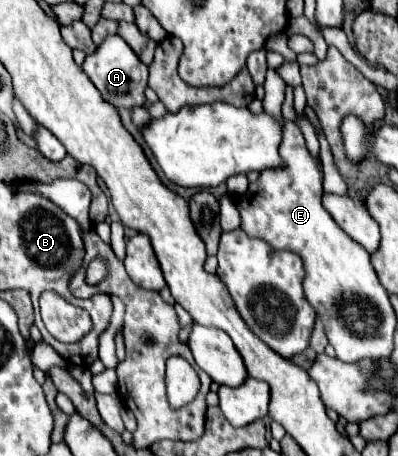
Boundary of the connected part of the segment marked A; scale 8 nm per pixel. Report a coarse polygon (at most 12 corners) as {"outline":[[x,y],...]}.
{"outline":[[107,36],[83,72],[117,108],[145,104],[147,66]]}

